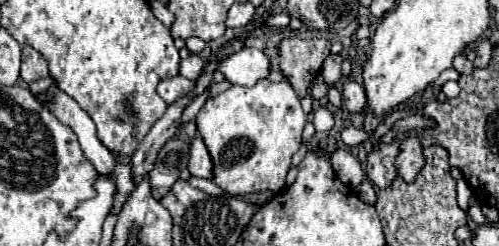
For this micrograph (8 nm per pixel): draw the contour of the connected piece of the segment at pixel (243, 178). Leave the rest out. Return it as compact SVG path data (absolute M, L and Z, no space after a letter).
M267 78L259 80L255 86L231 86L219 96L213 96L197 114L197 130L215 158L215 178L213 182L221 186L229 196L245 196L251 192L271 190L281 192L285 186L285 176L291 166L291 156L301 146L301 132L307 118L301 108L301 100L287 80L271 82Z

